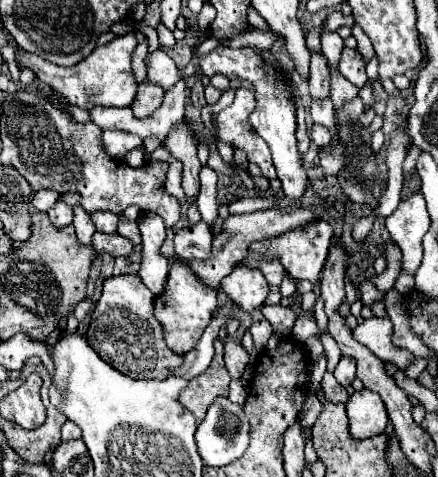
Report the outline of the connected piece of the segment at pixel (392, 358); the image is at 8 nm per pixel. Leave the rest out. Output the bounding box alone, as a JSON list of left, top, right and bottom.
[352,318,414,370]

